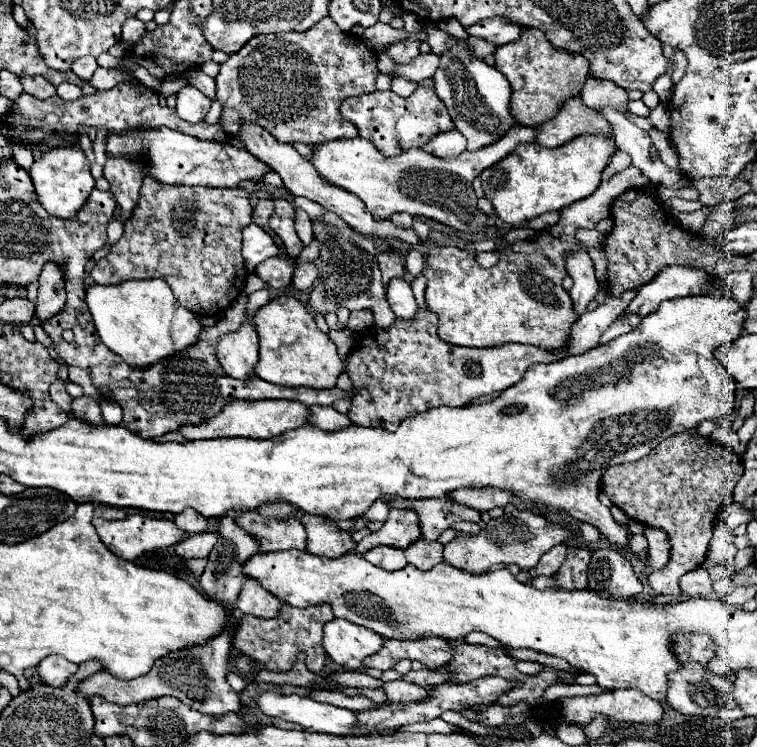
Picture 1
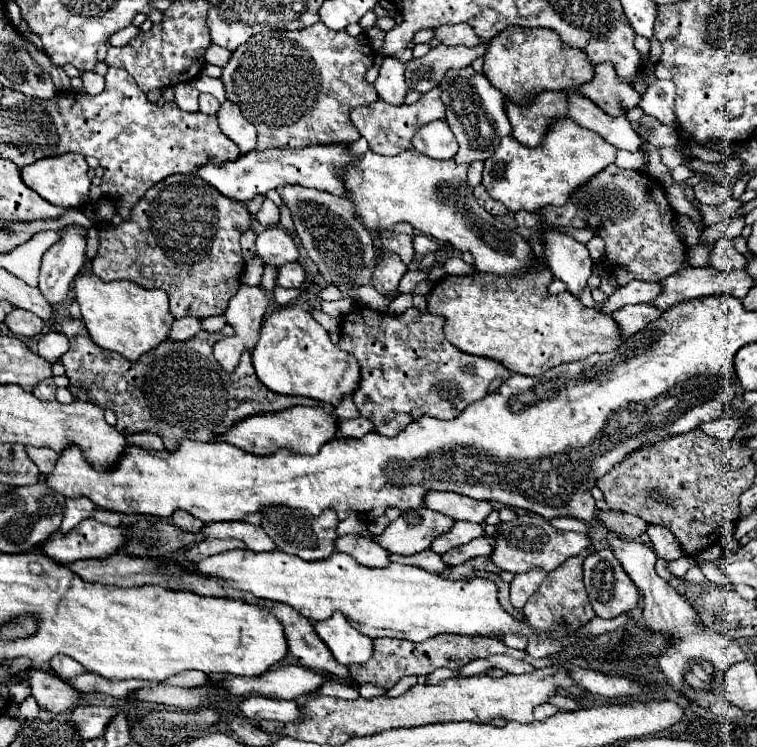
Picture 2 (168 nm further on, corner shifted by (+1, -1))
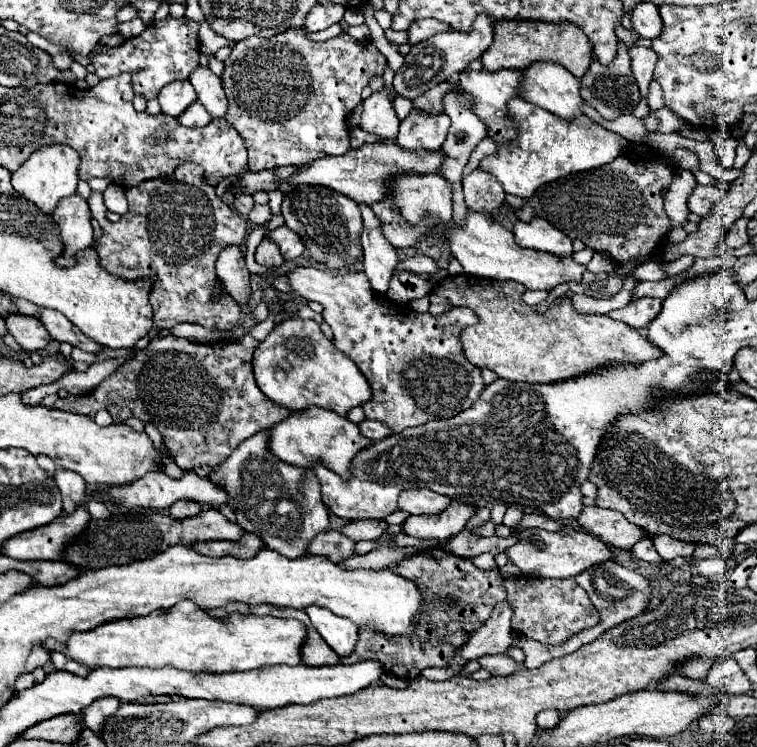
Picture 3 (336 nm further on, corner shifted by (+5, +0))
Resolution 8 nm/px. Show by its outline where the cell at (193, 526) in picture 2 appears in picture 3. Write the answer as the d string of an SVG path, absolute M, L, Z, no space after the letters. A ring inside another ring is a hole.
M178 500L170 506L170 516L186 518L186 516L196 516L200 510L202 510L202 506L194 500Z

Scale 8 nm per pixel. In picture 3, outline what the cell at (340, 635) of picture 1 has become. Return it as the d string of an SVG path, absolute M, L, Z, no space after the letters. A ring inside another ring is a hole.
M308 606L306 614L318 634L340 658L348 656L348 652L354 650L354 644L358 640L358 626L354 622L340 618L322 606Z

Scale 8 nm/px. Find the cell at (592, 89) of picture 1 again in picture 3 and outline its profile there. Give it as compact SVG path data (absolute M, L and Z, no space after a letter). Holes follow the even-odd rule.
M618 42L618 52L612 64L602 66L596 58L592 58L588 72L580 78L580 94L582 94L582 100L592 104L606 120L616 120L618 116L630 114L636 108L636 104L640 102L640 92L630 70L630 54L624 42Z

